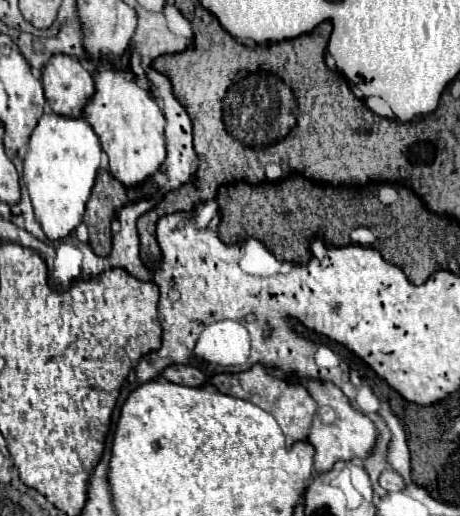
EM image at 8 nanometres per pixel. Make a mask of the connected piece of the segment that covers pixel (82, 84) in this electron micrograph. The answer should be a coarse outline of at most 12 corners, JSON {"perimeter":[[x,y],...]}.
{"perimeter":[[52,55],[42,85],[54,113],[78,117],[94,95],[80,59]]}

